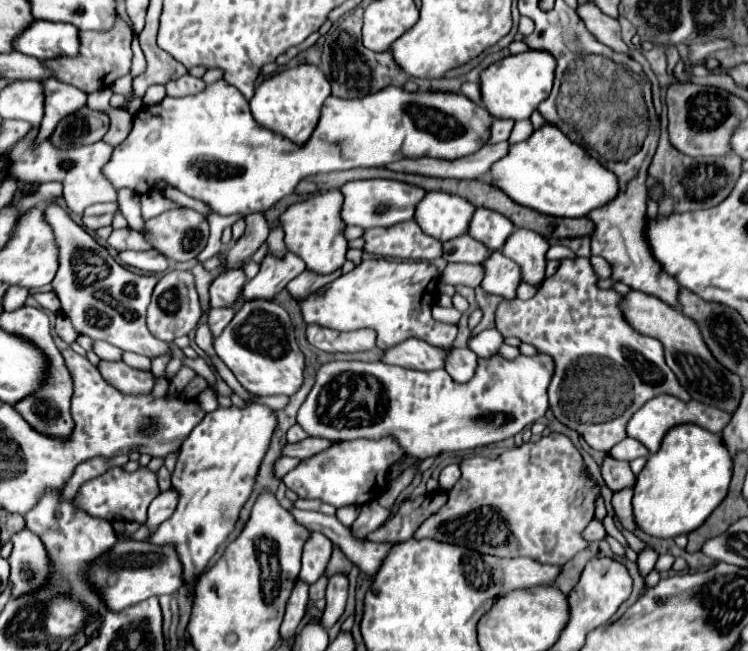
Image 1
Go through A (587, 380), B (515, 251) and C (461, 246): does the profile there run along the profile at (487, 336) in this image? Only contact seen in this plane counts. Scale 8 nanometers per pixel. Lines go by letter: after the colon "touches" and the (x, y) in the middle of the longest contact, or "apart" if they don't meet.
A: touches (499, 332)
B: apart
C: apart

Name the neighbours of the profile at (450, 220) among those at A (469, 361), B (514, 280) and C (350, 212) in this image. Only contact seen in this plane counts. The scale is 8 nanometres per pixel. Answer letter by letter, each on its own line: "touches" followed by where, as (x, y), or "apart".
A: apart
B: apart
C: touches (417, 205)

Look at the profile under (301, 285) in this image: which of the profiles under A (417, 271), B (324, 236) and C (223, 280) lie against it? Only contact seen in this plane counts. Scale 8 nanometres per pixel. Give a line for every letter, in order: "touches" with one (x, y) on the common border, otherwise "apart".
A: touches (321, 288)
B: touches (321, 273)
C: apart

